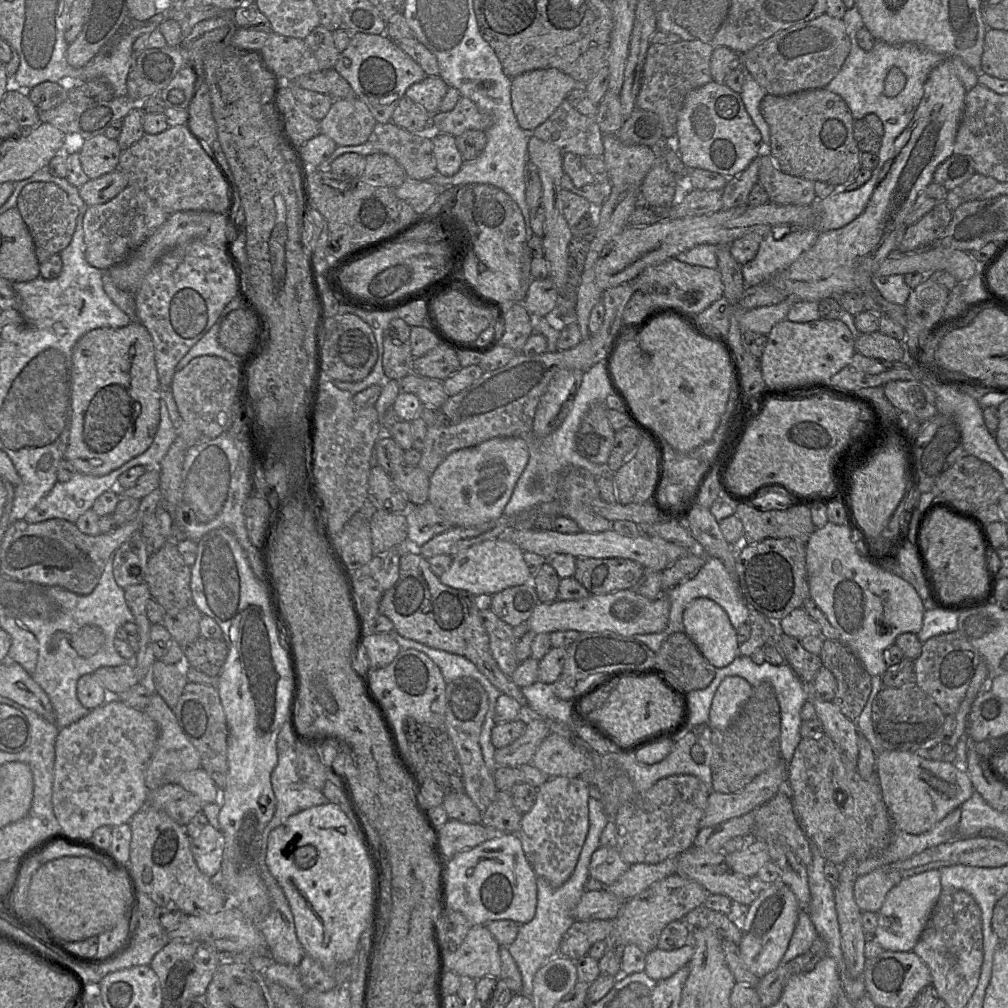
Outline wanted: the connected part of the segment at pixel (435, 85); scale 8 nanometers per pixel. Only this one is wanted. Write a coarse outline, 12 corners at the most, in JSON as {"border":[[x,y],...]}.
{"border":[[440,75],[411,85],[405,97],[439,111],[449,86]]}

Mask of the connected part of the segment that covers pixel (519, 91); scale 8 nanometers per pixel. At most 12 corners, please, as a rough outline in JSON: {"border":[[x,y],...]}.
{"border":[[555,68],[512,78],[511,105],[531,134],[577,86]]}

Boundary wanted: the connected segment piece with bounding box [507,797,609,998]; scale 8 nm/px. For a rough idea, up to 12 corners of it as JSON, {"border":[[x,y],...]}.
{"border":[[588,799],[587,836],[558,888],[537,878],[537,905],[507,947],[530,996],[535,973],[559,954],[586,891],[591,855],[609,821]]}

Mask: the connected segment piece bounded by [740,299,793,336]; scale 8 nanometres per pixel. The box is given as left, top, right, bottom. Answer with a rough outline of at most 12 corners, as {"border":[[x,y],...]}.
{"border":[[791,299],[751,309],[740,327],[767,336],[786,320]]}

